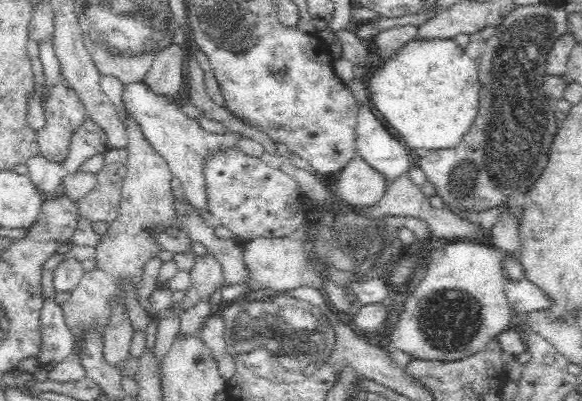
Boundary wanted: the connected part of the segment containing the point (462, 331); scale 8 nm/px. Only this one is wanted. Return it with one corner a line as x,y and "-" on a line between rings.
455,241
453,243
448,242
447,244
441,245
437,249
433,249
430,253
431,259
427,263
427,270
423,279
419,281
419,285
415,287
415,291
406,297
404,304
404,309
401,310
395,327
387,339
389,350
400,351
401,353
406,353
412,359
423,359
425,361
459,361
465,357
475,355
479,351
485,349
485,345
489,341
493,341
502,332
508,329
509,319
511,317
511,307
508,304
508,299
506,298
506,293
504,290
505,278
502,274
502,255
494,245
490,243
484,243
481,241
473,242
471,241

